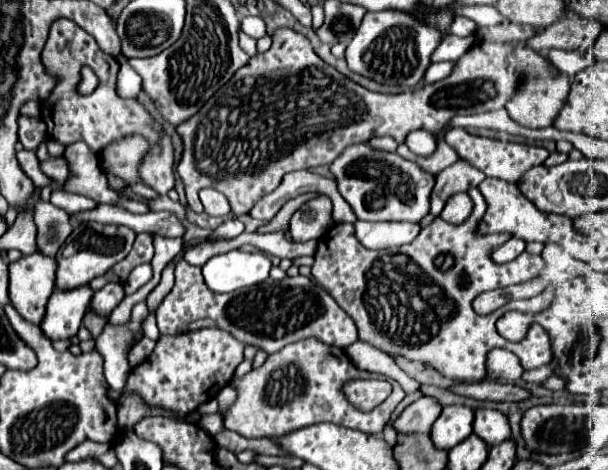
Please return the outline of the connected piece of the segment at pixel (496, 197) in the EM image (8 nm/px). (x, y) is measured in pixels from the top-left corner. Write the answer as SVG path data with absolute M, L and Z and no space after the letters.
M484 179L478 189L482 191L486 203L488 203L488 209L486 209L486 215L482 217L482 223L480 223L480 231L486 231L486 233L512 233L514 237L530 243L530 241L540 241L540 243L560 243L562 247L566 249L572 249L572 251L578 251L578 249L584 249L584 247L590 247L588 243L588 237L574 231L574 225L572 225L572 219L570 217L564 217L564 215L552 215L552 213L542 213L538 211L520 191L514 183L506 183L502 179Z

